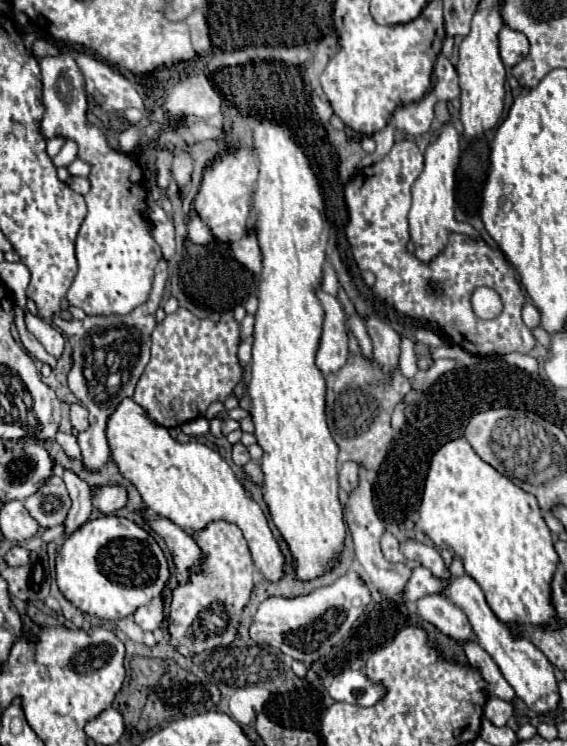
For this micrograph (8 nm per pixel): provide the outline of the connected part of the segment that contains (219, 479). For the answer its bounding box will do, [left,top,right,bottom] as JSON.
[105,398,283,580]

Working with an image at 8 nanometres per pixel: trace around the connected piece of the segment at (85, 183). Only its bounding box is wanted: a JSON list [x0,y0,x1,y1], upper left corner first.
[67,176,91,194]

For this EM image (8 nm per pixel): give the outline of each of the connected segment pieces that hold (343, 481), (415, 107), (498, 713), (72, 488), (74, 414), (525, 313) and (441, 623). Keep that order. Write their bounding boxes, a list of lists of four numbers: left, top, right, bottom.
[[339,462,359,494],[391,88,439,136],[485,698,513,726],[63,470,91,534],[71,404,89,432],[522,301,540,328],[417,594,475,642]]

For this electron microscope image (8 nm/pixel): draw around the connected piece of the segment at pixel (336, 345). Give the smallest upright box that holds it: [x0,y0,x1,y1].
[315,290,347,376]

